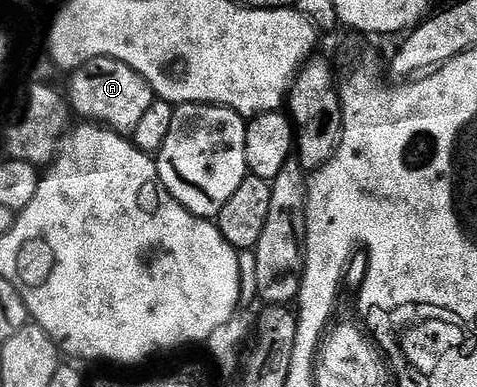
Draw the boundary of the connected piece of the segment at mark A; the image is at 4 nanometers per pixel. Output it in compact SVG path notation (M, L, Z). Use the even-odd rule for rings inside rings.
M94 59L91 63L85 63L83 67L78 68L69 76L69 79L69 110L73 114L75 111L80 117L79 120L108 127L110 130L118 132L119 135L129 136L136 129L136 125L140 123L140 117L151 114L153 107L150 106L156 103L156 96L148 85L148 81L144 81L144 77L140 77L140 73L136 73L131 67L115 59Z

